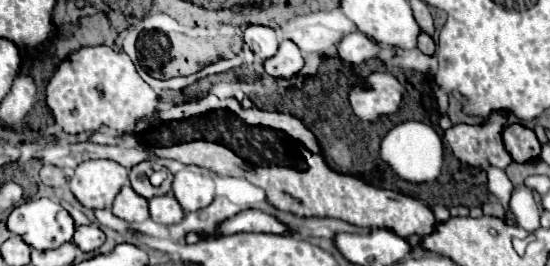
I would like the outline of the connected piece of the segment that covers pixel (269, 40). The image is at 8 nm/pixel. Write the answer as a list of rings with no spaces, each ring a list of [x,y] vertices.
[[[248,25],[242,33],[246,45],[260,57],[268,59],[278,51],[278,39],[274,35],[274,29],[264,25]]]

